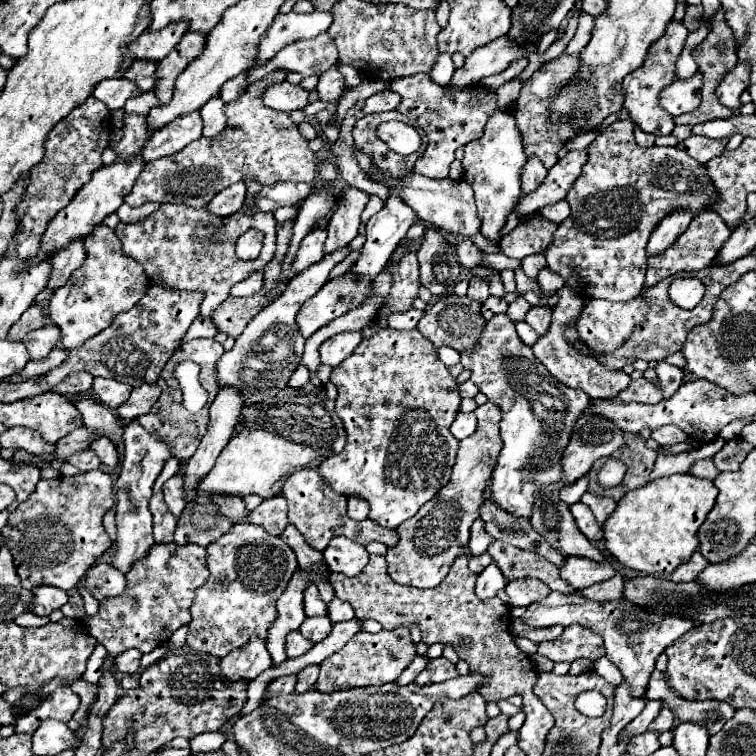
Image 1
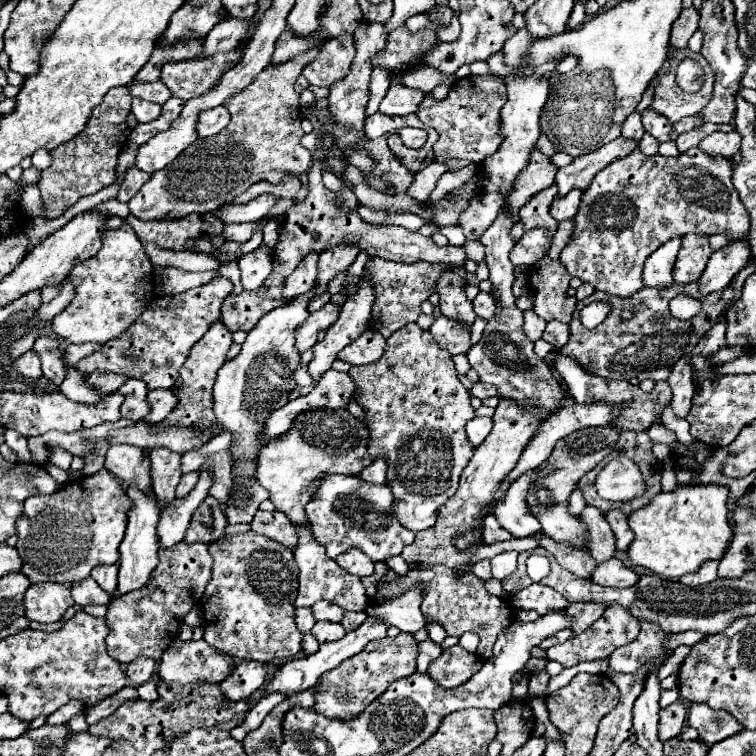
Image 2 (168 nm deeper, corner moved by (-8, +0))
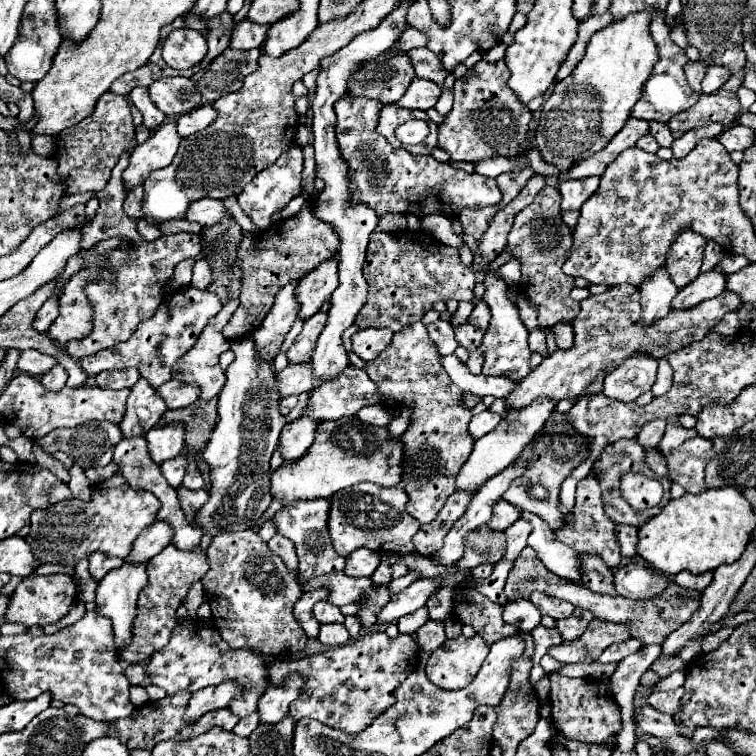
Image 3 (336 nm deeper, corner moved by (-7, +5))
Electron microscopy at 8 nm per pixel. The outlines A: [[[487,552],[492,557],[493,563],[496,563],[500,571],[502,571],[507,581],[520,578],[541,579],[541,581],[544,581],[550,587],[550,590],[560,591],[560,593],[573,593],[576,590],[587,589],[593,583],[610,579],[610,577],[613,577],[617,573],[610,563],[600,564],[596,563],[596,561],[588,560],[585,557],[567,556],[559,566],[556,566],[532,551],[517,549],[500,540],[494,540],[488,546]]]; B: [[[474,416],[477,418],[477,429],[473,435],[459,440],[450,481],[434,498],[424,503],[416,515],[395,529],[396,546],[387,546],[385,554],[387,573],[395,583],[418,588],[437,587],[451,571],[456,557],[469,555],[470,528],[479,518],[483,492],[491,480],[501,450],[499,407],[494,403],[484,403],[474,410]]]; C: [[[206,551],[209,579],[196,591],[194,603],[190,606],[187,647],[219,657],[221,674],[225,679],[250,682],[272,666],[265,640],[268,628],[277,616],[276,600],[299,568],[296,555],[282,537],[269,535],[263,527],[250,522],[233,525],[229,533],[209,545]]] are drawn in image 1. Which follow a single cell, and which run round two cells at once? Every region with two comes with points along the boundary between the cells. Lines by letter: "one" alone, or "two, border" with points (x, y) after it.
A: two, border (558, 566), (559, 575), (569, 585), (577, 589)
B: one
C: two, border (264, 640), (258, 634), (254, 634), (246, 642), (237, 646), (221, 659)

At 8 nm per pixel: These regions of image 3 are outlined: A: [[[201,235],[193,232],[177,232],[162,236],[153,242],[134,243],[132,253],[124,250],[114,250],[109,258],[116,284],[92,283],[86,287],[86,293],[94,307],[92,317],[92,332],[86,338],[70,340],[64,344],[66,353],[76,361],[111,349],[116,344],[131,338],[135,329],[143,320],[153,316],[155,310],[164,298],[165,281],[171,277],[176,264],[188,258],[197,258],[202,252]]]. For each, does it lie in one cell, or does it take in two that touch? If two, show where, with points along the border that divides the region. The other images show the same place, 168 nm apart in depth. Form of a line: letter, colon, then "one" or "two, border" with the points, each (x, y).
A: one

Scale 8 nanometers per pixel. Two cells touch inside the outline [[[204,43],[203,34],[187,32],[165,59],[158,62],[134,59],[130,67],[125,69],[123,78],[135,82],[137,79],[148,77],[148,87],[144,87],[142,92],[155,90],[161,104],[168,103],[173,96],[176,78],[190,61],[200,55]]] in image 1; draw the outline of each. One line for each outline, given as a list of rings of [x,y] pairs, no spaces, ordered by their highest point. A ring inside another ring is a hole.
[[[187,32],[165,59],[157,62],[154,90],[161,104],[168,103],[173,96],[175,81],[188,63],[196,59],[204,48],[205,36],[197,32]]]
[[[133,60],[128,69],[125,69],[123,78],[135,82],[137,79],[148,77],[148,87],[144,87],[142,92],[154,90],[156,84],[155,71],[157,69],[157,62]]]

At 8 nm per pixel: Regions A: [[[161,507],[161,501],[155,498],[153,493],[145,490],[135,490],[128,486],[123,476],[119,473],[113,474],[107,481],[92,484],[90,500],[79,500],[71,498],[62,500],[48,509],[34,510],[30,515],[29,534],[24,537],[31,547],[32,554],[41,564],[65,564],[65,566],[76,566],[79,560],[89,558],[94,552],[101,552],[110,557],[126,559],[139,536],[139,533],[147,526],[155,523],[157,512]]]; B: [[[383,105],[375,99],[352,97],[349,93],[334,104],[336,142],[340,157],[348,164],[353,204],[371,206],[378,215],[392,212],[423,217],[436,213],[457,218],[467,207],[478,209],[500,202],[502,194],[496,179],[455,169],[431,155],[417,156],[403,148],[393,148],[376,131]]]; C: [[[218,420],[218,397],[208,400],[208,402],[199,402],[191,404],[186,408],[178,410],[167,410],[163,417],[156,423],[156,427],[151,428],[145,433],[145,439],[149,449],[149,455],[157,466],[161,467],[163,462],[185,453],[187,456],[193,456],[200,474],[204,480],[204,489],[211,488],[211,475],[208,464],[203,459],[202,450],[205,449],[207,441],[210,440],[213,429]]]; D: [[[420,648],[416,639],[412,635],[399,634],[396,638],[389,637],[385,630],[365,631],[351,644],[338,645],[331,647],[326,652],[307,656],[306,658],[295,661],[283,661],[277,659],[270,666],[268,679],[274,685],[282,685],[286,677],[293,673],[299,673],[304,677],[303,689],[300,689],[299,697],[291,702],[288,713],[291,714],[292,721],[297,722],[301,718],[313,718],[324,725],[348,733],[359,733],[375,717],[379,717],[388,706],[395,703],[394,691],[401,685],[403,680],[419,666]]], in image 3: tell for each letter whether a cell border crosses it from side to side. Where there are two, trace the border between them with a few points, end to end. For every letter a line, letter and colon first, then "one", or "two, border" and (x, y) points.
A: one
B: one
C: two, border (156, 427), (169, 423), (179, 423), (183, 429), (183, 452)
D: one

